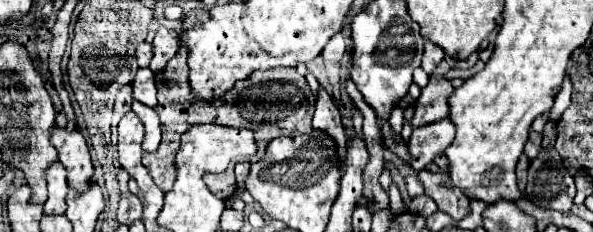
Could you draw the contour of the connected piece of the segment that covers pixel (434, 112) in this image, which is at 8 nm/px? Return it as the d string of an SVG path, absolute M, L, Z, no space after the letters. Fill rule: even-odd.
M433 74L429 84L421 90L421 96L417 100L417 108L413 114L413 128L437 122L441 118L449 116L449 104L447 98L453 94L453 86L445 76Z

